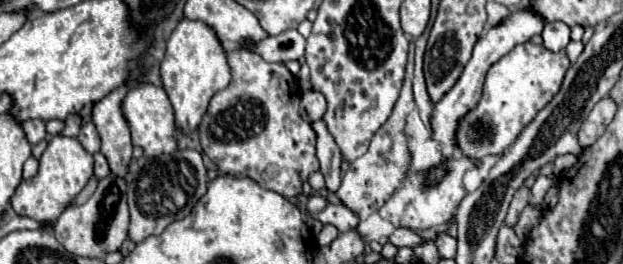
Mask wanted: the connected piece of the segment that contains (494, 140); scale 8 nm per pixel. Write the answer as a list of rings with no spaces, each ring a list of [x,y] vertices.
[[[530,41],[516,45],[510,53],[498,59],[486,75],[480,103],[460,121],[456,133],[460,151],[470,159],[482,159],[490,153],[506,151],[534,115],[558,93],[568,65],[566,51],[552,53],[544,45],[534,45]]]

